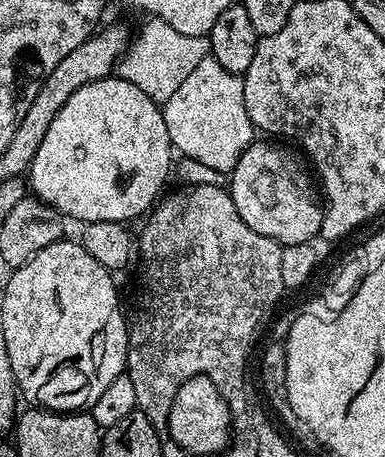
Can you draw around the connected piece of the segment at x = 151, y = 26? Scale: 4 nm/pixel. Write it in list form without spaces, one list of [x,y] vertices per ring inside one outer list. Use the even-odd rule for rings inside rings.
[[[153,16],[144,22],[137,39],[135,36],[134,42],[117,63],[116,73],[120,79],[138,86],[142,93],[162,105],[190,77],[191,70],[211,54],[211,47],[207,36],[178,33],[162,18]]]

